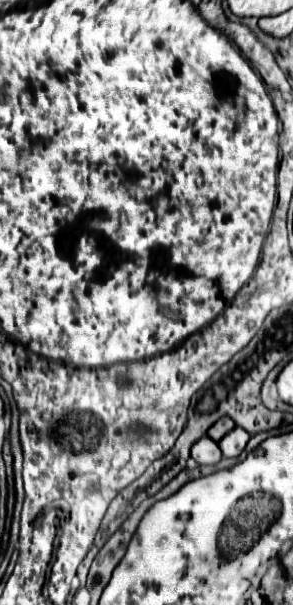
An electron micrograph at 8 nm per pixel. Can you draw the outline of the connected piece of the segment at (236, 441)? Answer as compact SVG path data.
M237 426L229 434L225 434L225 438L221 438L219 448L221 448L223 456L233 458L233 456L239 456L243 452L243 448L247 446L247 442L249 442L249 434L243 428Z

